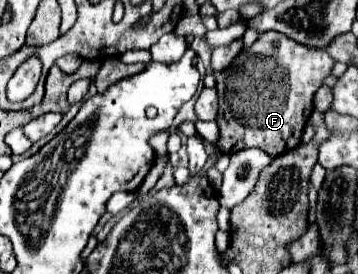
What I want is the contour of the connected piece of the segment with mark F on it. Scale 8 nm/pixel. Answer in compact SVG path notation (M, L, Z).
M265 31L261 37L249 47L247 51L241 51L233 65L229 69L223 69L221 73L215 73L215 89L219 95L219 141L217 149L221 153L233 155L247 147L259 147L271 157L279 157L285 151L295 149L301 143L301 133L307 123L307 119L313 113L313 95L323 85L323 79L331 75L333 69L333 57L329 57L327 51L321 49L305 49L305 45L299 45L297 41L291 41L289 37L283 37L281 33Z

